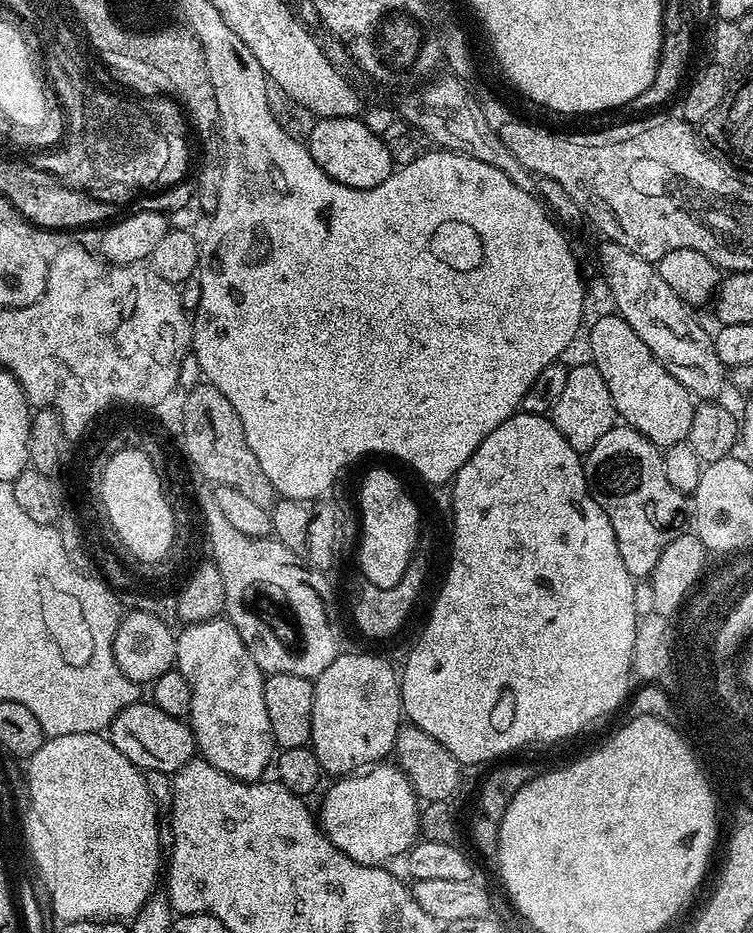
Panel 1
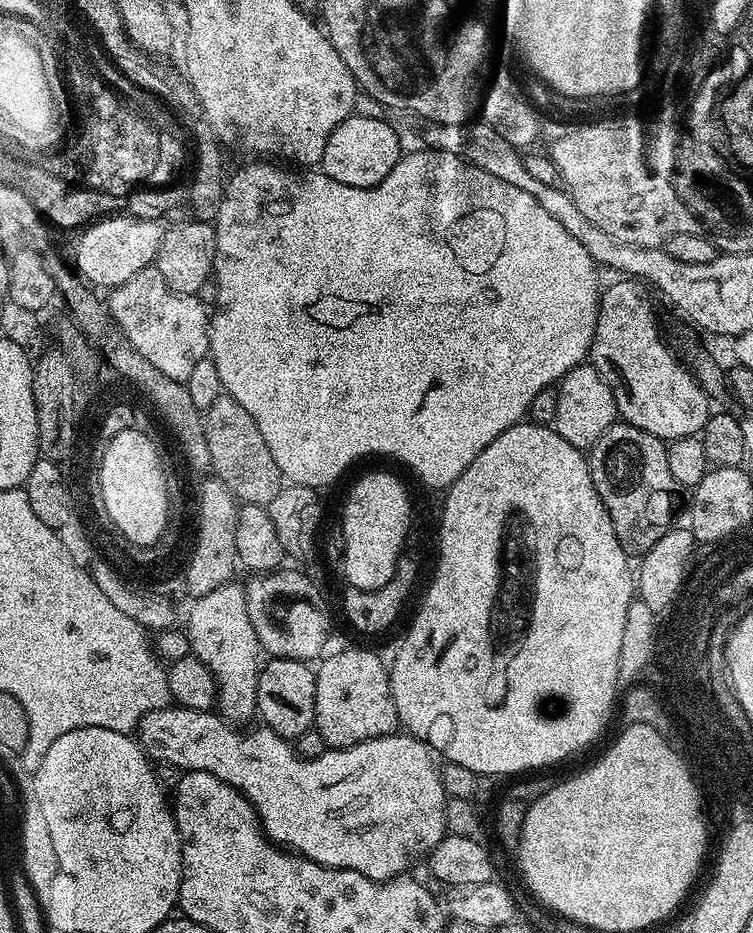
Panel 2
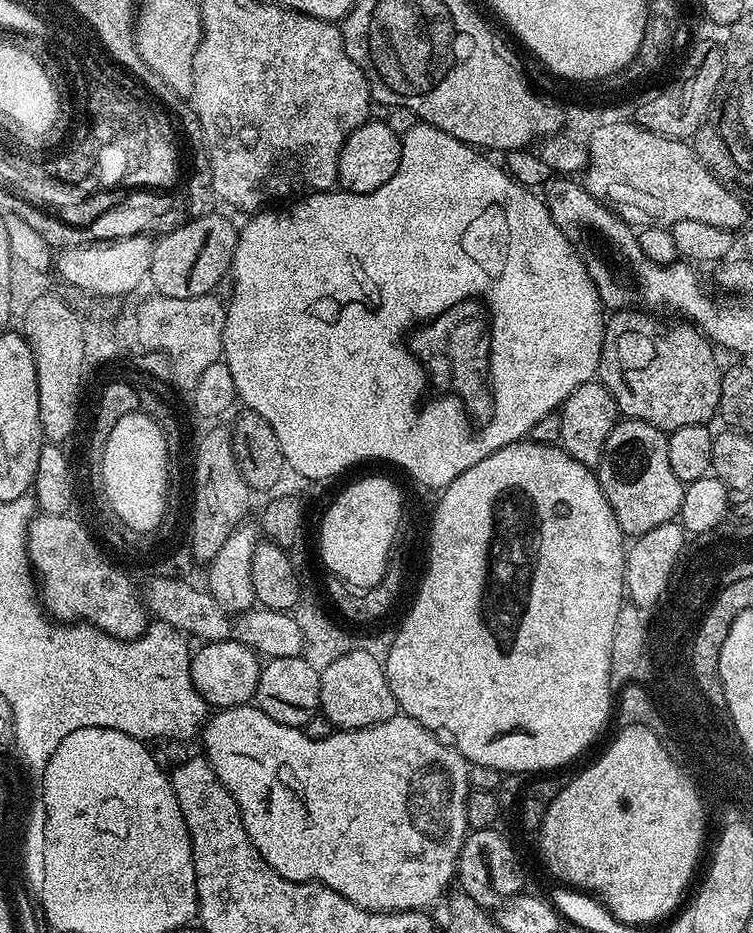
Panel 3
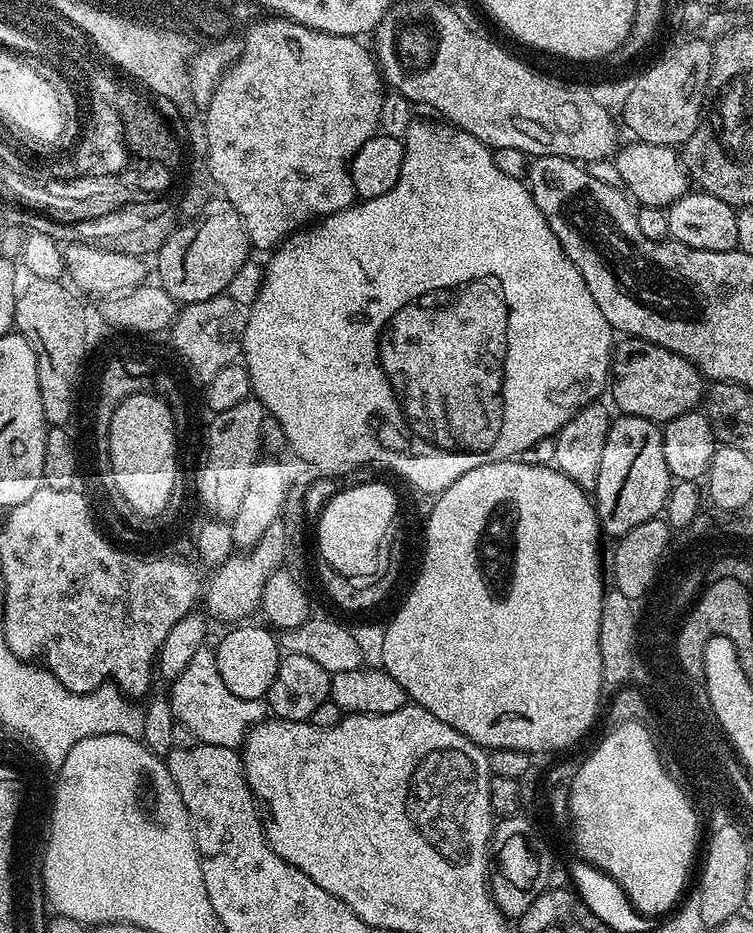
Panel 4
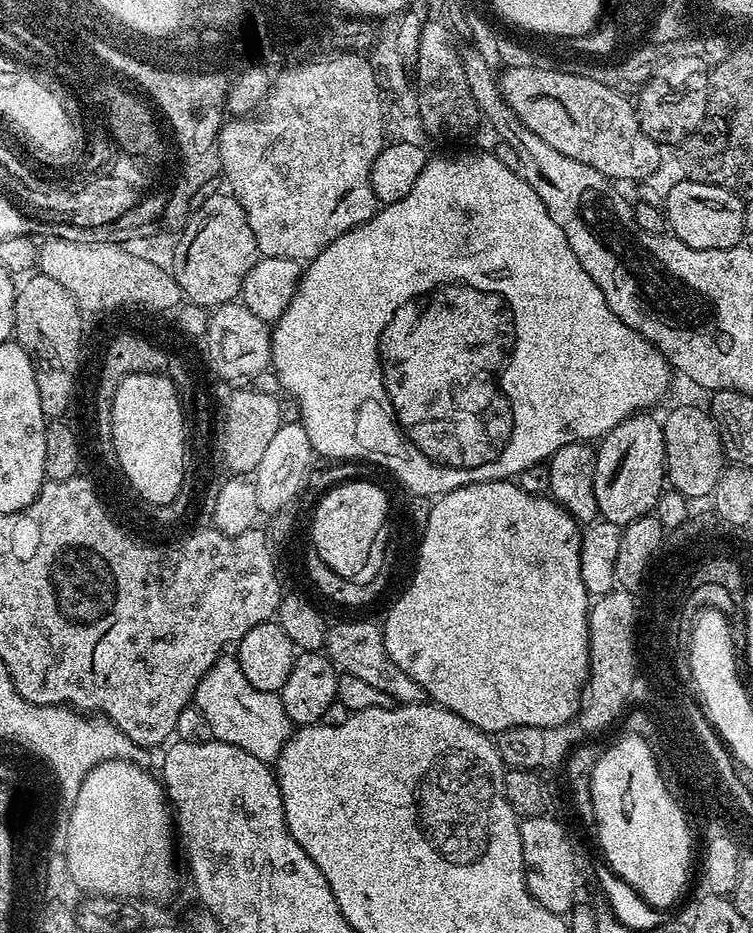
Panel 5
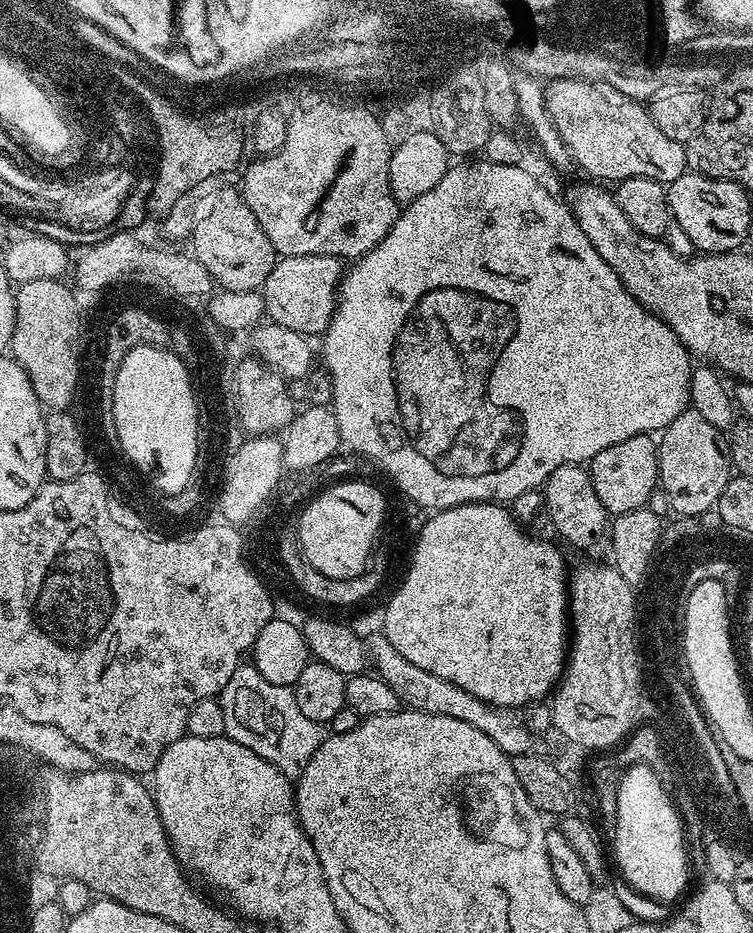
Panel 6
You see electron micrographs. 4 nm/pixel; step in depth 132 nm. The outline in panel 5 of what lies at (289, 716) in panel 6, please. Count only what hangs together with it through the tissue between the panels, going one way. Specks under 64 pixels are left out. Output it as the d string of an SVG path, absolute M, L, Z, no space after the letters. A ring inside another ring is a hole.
M221 654L210 666L210 670L198 682L194 707L210 724L215 739L238 746L246 754L265 762L275 762L284 748L285 742L294 731L292 720L286 714L279 695L266 690L258 690L246 682L235 655Z

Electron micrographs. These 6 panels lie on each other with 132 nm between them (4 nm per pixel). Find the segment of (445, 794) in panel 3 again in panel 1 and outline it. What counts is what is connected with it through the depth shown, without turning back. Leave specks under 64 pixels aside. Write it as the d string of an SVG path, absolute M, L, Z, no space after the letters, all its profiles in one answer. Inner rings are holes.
M151 702L126 706L126 710L118 713L108 725L106 735L109 742L118 746L121 754L126 754L126 758L130 758L130 762L134 762L134 766L145 773L175 774L182 766L190 763L198 752L191 723L179 716L166 714L166 710ZM395 763L374 764L331 783L320 816L318 812L318 823L342 854L359 864L384 866L395 856L403 857L416 843L422 804L407 774Z

